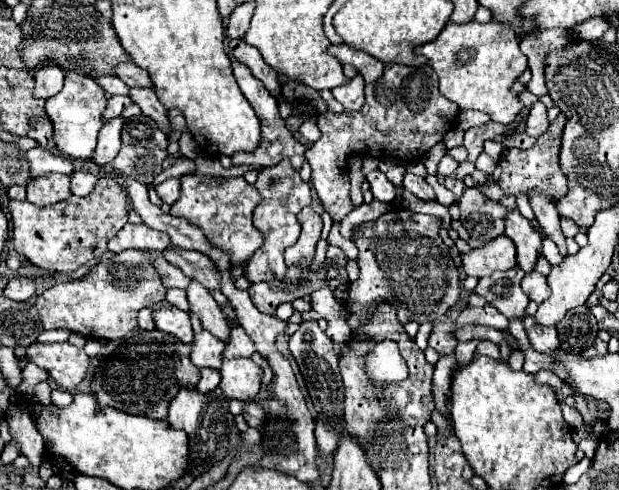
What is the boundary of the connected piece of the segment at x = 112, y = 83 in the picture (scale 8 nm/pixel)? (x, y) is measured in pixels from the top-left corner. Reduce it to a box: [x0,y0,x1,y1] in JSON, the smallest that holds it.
[97,76,129,96]

